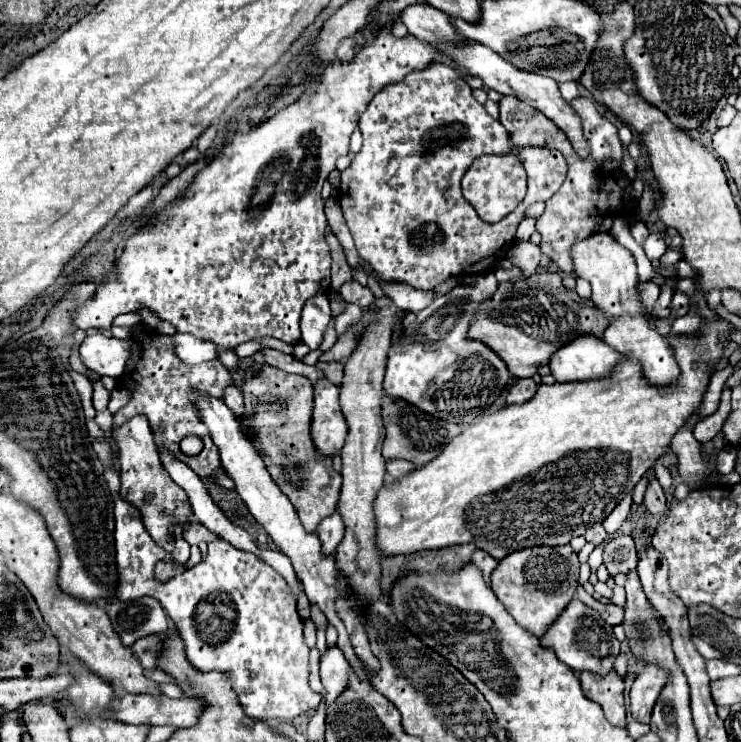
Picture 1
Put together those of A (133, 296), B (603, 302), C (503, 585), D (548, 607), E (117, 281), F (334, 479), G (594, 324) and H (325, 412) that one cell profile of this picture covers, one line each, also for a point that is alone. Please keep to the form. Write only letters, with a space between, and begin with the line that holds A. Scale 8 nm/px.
A E
B
C D
F
G
H

